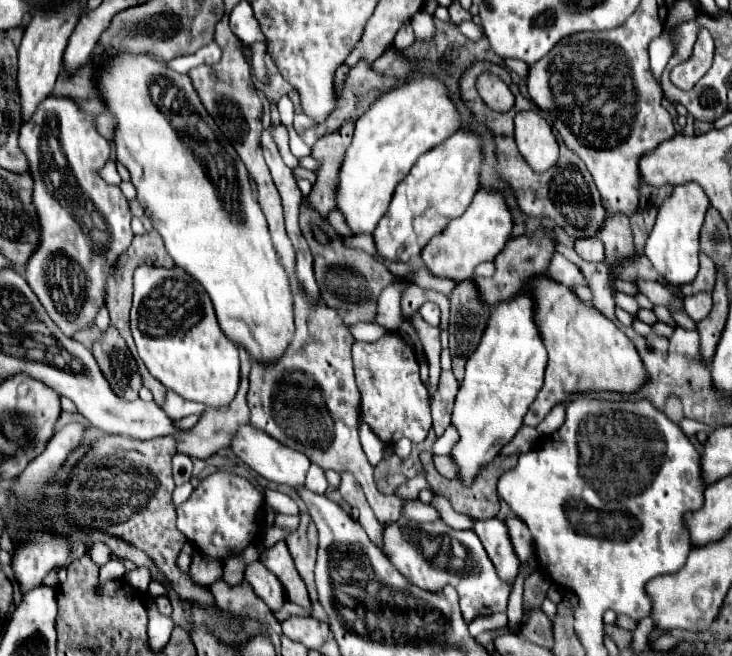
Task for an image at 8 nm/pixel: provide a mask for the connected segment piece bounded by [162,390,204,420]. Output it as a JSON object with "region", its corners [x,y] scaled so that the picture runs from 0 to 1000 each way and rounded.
{"region":[[[227,598],[227,610],[221,616],[221,625],[238,637],[238,640],[246,640],[246,637],[254,637],[260,631],[268,631],[268,628],[276,628],[279,625],[279,616],[268,616],[268,613],[257,613],[257,610],[249,610],[240,598]]]}

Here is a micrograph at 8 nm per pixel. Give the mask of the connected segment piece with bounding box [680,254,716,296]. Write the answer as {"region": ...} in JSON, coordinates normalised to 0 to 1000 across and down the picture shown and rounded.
{"region":[[[956,387],[956,415],[954,415],[954,421],[943,433],[932,436],[929,445],[934,451],[945,451],[951,445],[973,445],[975,430],[978,430],[978,405],[964,387]]]}

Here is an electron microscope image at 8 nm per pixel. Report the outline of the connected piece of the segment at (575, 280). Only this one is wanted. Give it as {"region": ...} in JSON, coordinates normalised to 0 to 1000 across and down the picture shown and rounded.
{"region":[[[757,387],[754,396],[751,396],[751,405],[746,412],[746,421],[762,433],[773,433],[773,436],[781,436],[781,433],[801,436],[792,412],[787,412],[787,405],[773,396],[768,387]]]}

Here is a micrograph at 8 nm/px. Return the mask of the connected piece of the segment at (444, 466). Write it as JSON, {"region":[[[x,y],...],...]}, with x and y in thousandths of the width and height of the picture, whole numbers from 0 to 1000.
{"region":[[[593,695],[593,713],[607,726],[607,729],[620,729],[626,732],[626,713],[620,713],[620,704],[615,695]]]}

